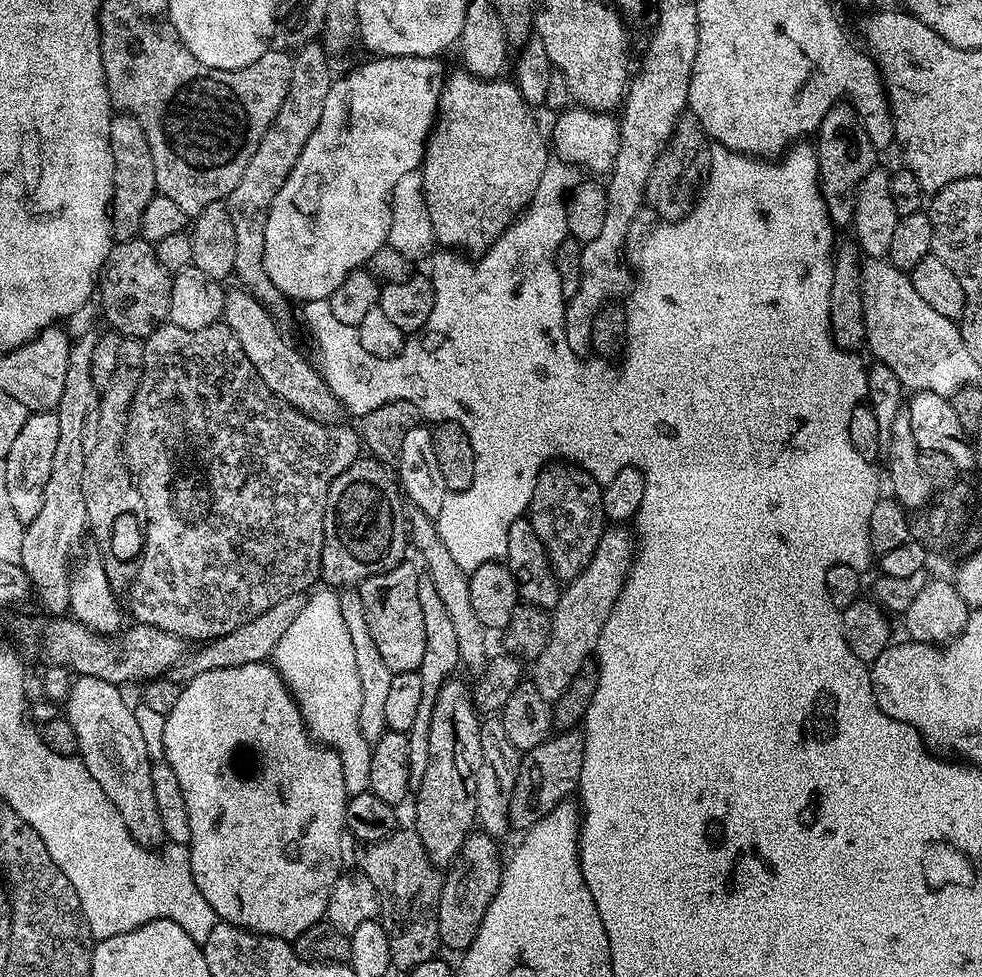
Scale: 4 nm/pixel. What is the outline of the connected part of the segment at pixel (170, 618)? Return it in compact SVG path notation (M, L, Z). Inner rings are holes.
M165 322L153 330L144 340L144 373L130 406L124 435L124 460L132 471L135 484L140 488L142 502L146 502L144 548L136 565L136 576L126 593L128 608L133 616L131 619L137 624L149 624L172 632L185 642L207 642L218 639L222 634L230 634L230 630L238 630L238 626L258 618L262 610L270 610L274 602L282 602L282 598L289 594L307 593L313 587L311 584L321 579L327 491L338 476L362 456L359 431L353 425L351 428L348 424L340 423L316 420L274 395L255 372L238 338L224 322L211 324L202 330L182 330L182 326Z

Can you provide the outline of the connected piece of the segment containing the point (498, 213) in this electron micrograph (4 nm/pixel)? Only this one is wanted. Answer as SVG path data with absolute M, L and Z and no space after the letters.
M465 70L459 72L449 71L444 81L444 88L440 91L440 106L432 125L432 133L428 136L428 143L424 146L424 163L420 165L418 171L422 174L422 190L424 191L424 201L426 210L430 214L430 226L436 235L436 243L444 250L459 250L464 254L483 254L487 252L489 246L513 224L521 212L527 208L528 203L534 198L534 190L538 190L538 182L542 182L542 172L550 159L550 144L540 133L540 124L536 121L533 105L527 104L522 98L519 88L511 79L505 78L484 79L472 76Z

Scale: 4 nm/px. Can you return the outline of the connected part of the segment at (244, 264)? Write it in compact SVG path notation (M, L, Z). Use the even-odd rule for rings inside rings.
M323 43L301 44L295 49L286 102L282 102L258 150L254 150L254 158L250 158L246 174L242 174L242 182L234 186L226 201L230 210L230 222L234 222L235 279L240 279L239 283L265 306L272 306L275 300L281 299L280 292L272 285L264 269L266 218L274 202L274 194L282 190L282 182L286 182L290 170L294 170L294 162L298 162L302 146L306 146L310 134L314 134L318 126L318 118L322 118L322 106L326 106L326 94L330 94L334 79L334 73L328 69L328 60L330 56L324 51Z

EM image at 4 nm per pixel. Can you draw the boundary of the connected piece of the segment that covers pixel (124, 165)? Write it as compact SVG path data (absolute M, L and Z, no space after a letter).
M127 114L113 115L110 122L110 150L114 154L114 190L110 209L112 235L117 241L130 240L139 237L142 213L146 211L150 198L158 194L154 178L154 154L150 154L150 142L146 142L146 130L142 130L142 122L138 122L138 118Z

